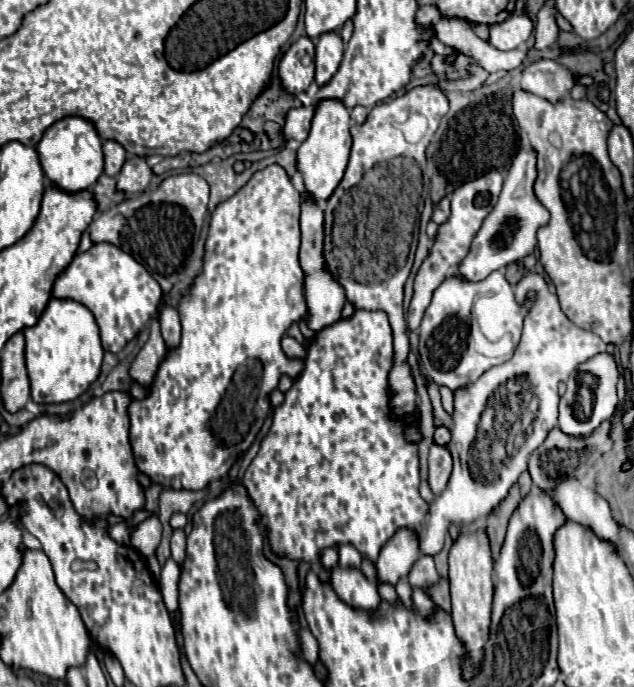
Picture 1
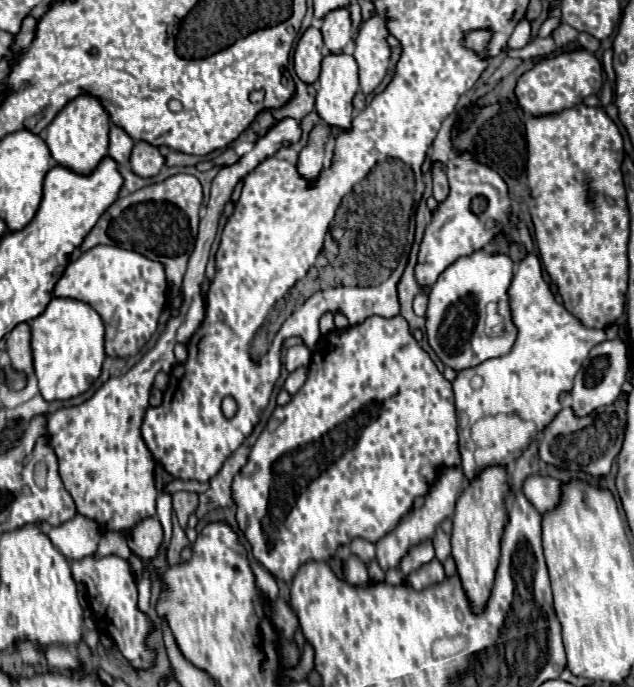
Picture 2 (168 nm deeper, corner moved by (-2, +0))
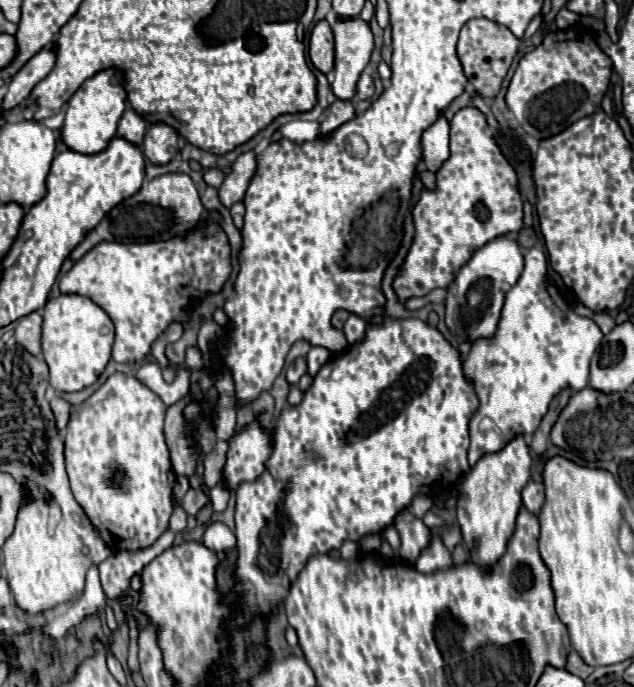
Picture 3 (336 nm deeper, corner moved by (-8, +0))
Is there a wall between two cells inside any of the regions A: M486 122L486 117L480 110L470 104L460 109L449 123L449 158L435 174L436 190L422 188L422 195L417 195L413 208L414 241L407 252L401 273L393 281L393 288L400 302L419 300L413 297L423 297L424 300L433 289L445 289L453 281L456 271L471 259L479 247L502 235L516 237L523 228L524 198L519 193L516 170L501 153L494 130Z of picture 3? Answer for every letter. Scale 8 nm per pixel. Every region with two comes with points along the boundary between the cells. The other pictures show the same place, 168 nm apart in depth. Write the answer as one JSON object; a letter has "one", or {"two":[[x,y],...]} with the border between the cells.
{"A":"one"}

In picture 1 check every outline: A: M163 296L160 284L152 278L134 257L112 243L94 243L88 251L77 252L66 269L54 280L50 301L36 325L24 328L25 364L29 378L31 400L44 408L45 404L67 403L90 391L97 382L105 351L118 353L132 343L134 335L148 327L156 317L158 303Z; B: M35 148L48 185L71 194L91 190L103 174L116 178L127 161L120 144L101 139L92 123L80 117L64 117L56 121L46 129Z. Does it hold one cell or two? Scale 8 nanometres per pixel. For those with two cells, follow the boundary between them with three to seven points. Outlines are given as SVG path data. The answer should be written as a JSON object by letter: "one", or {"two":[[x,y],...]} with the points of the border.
{"A":{"two":[[51,297],[71,298],[83,304],[94,318],[98,327],[101,346],[105,350]]},"B":{"two":[[103,140],[101,143],[103,173]]}}

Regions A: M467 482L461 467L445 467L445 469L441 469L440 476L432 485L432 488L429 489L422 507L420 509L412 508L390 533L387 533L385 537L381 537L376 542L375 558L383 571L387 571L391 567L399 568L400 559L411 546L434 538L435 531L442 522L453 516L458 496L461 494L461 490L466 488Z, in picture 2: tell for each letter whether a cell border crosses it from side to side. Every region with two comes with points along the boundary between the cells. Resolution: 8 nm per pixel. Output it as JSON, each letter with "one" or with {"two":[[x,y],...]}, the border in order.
{"A":"one"}

